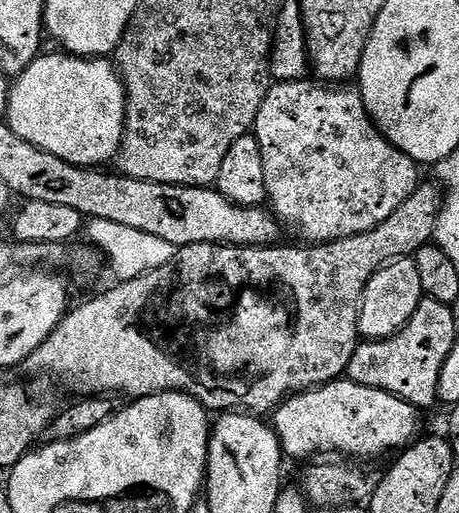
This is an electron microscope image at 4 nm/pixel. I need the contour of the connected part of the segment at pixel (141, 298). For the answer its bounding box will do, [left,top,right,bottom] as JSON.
[22,185,442,416]

